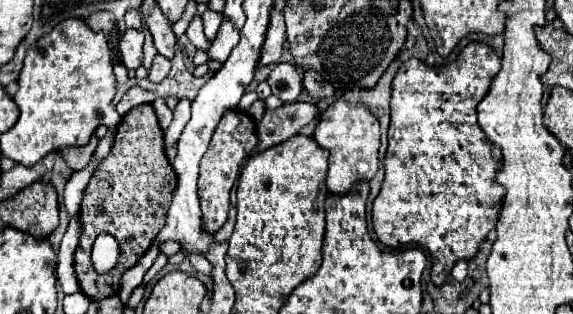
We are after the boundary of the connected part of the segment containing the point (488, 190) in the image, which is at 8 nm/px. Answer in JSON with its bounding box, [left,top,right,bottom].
[372,43,504,285]

